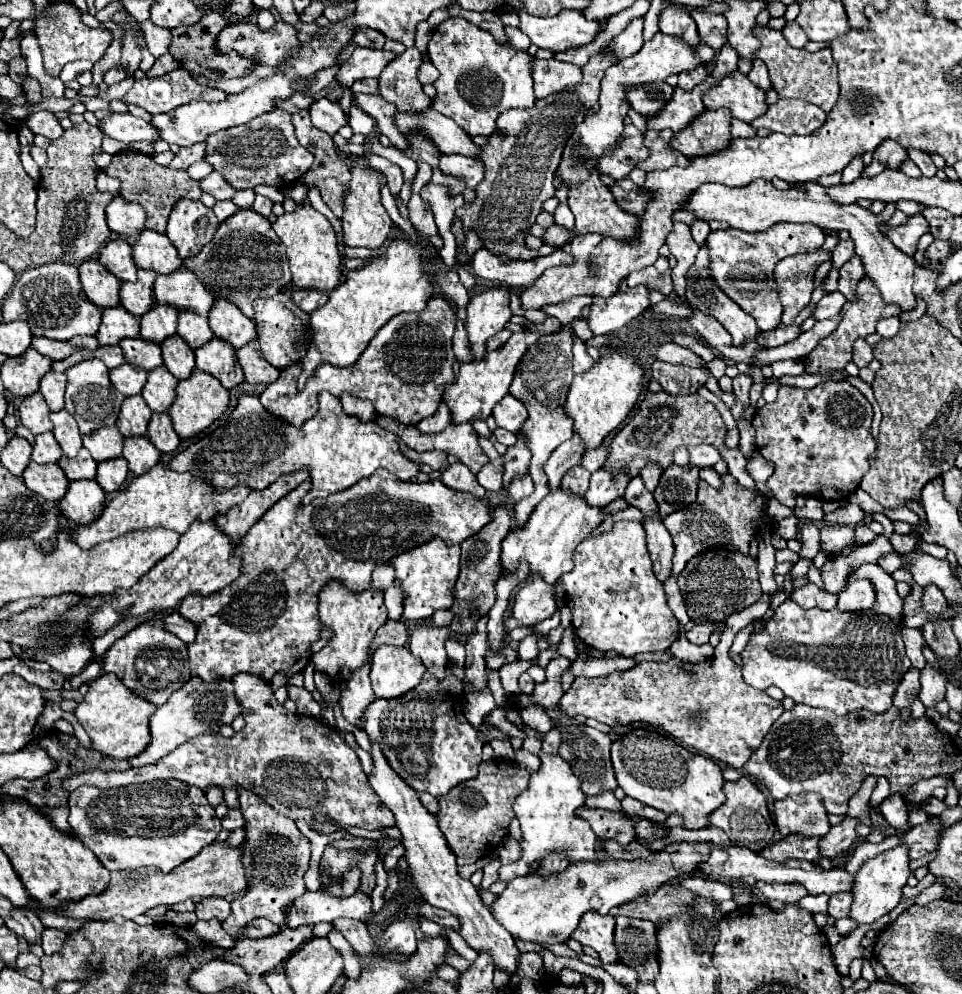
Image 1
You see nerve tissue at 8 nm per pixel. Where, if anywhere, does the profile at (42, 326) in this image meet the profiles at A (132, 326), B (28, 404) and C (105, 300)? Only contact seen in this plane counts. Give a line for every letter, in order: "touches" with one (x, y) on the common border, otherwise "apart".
A: touches (100, 322)
B: apart
C: touches (84, 291)

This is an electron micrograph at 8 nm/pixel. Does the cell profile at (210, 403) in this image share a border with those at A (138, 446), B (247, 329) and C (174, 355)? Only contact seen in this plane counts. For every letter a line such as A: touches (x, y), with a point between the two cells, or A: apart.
A: apart
B: apart
C: touches (189, 376)

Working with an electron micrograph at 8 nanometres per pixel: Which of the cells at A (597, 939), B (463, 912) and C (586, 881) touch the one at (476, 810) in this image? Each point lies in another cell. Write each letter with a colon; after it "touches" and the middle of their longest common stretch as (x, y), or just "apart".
A: apart
B: touches (446, 841)
C: apart

